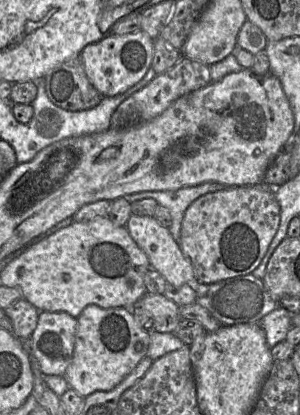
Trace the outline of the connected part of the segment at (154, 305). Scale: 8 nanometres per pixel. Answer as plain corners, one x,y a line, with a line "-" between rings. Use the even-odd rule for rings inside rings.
146,293
136,305
148,313
156,332
172,333
181,320
179,306
164,295

